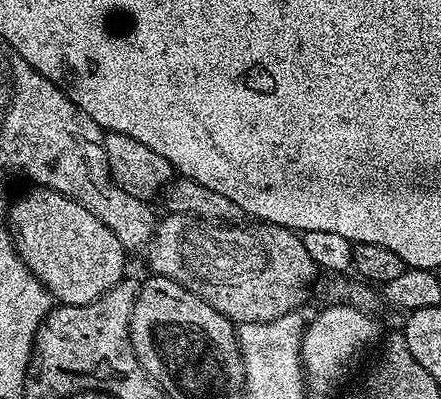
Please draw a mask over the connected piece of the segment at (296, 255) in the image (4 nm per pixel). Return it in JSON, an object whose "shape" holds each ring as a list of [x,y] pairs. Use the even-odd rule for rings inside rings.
{"shape":[[[183,214],[165,215],[166,219],[157,223],[154,236],[145,251],[150,261],[151,275],[168,280],[176,280],[188,292],[200,296],[216,312],[235,324],[239,322],[267,322],[276,320],[285,314],[295,313],[306,302],[310,294],[310,285],[320,277],[317,264],[308,256],[301,237],[295,231],[274,226],[271,222],[258,222],[254,226],[247,224],[219,224],[203,222],[200,218]]]}

